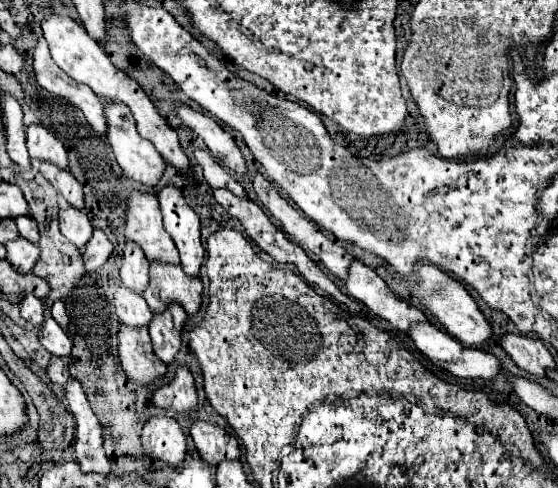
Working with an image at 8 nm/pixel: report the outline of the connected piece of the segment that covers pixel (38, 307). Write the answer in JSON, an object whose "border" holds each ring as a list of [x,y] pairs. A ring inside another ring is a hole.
{"border":[[[29,295],[29,297],[25,297],[23,301],[21,301],[21,315],[29,321],[29,323],[33,323],[33,325],[41,325],[43,323],[43,303],[41,303],[41,299],[37,299],[37,297],[33,297],[33,295]]]}

